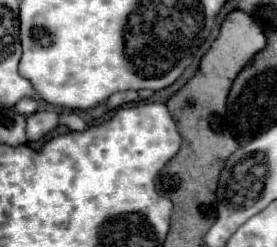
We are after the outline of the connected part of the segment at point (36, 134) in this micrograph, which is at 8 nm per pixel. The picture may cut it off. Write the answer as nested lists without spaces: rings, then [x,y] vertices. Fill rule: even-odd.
[[[35,112],[27,116],[27,138],[29,140],[39,140],[47,132],[51,132],[59,124],[59,114],[57,112]]]

